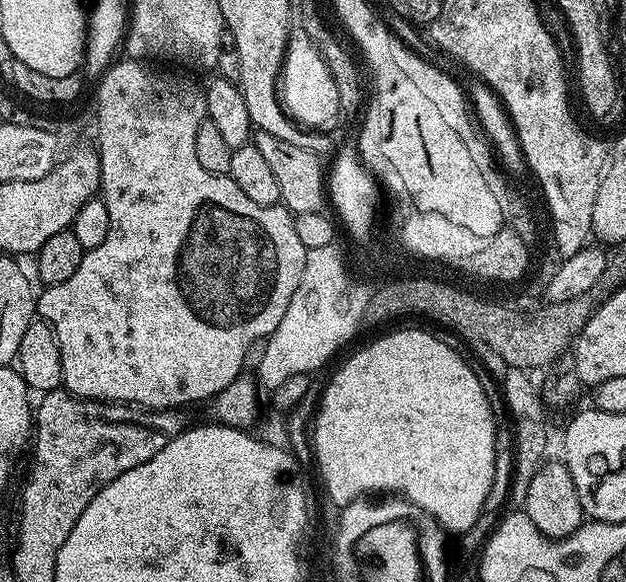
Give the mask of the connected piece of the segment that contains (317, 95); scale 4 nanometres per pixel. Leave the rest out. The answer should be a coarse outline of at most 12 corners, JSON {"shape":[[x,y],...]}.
{"shape":[[303,27],[287,36],[277,86],[283,112],[327,133],[339,125],[337,84]]}

